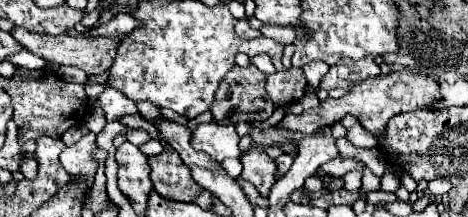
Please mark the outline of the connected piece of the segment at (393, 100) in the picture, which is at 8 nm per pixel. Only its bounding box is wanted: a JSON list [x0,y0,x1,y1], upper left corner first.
[279,70,441,136]

